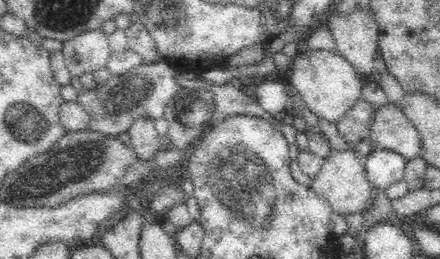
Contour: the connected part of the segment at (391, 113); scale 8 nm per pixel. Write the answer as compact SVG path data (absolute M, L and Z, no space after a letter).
M390 103L374 111L368 138L375 148L398 152L406 161L414 160L418 156L423 158L424 156L424 153L422 153L422 141L420 141L417 129L406 119L399 106Z

